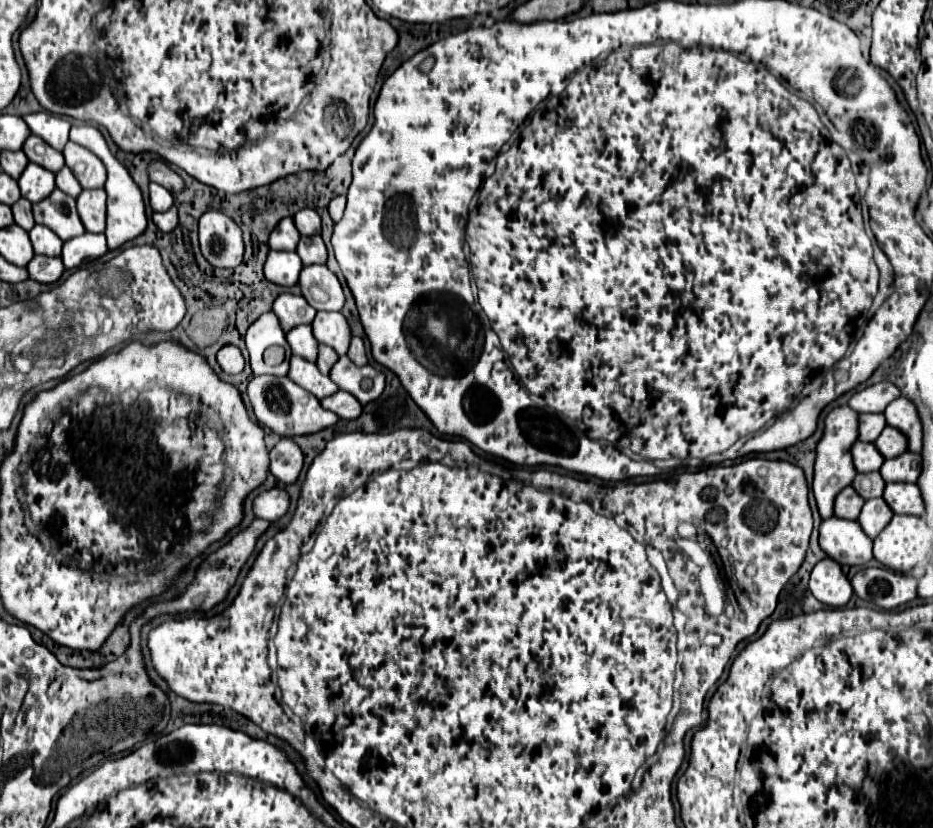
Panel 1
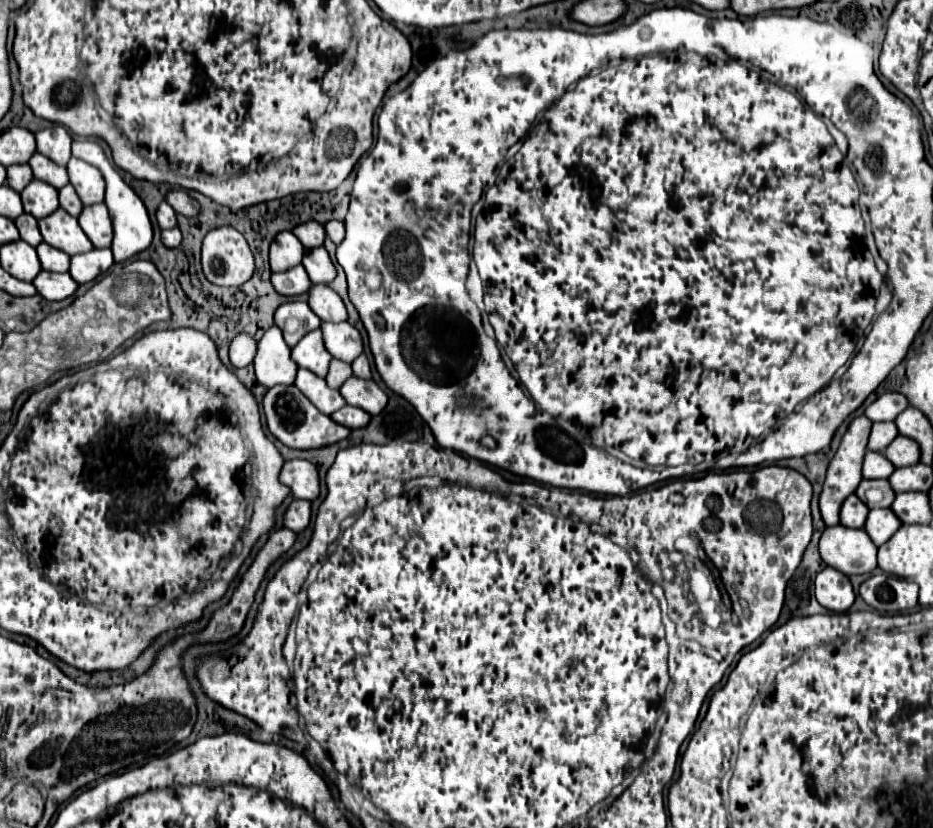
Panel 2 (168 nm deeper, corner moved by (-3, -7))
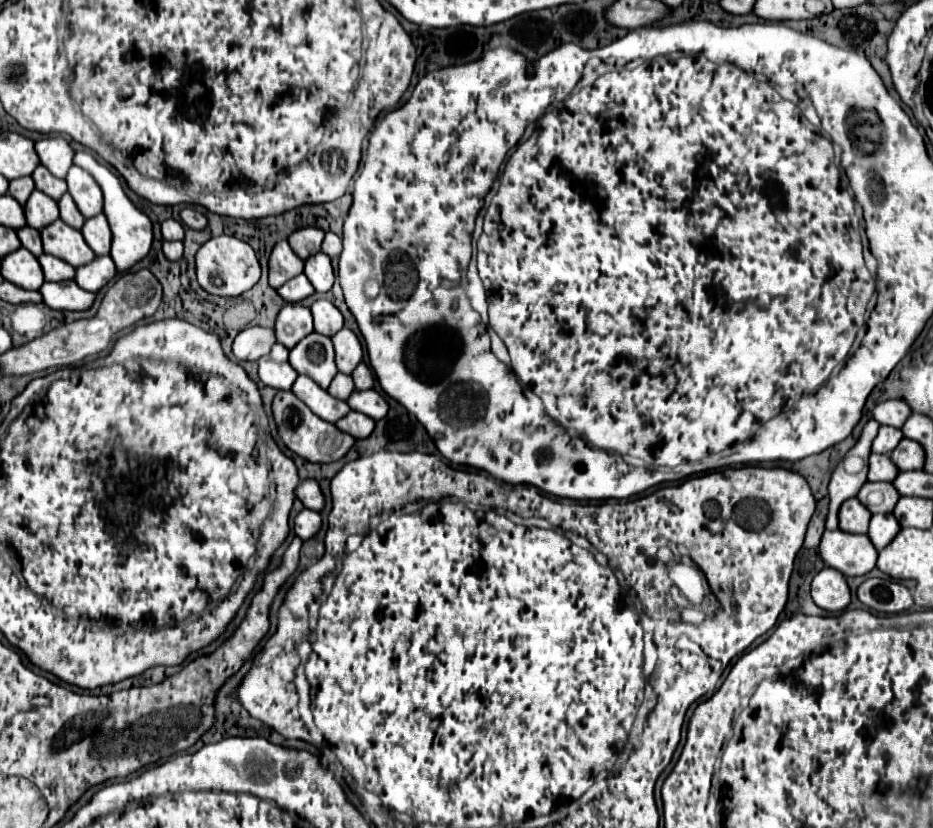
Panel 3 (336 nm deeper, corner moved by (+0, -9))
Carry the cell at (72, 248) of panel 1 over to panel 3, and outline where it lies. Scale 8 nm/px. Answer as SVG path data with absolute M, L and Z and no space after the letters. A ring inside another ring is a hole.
M96 256L90 264L76 268L76 284L86 288L88 292L98 292L104 284L108 284L116 274L116 266L110 256Z

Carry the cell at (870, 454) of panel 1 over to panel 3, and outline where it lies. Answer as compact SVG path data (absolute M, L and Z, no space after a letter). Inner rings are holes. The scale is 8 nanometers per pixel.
M872 454L870 456L870 472L868 472L870 482L878 482L878 480L892 482L898 476L898 472L900 470L894 466L894 462L886 454Z

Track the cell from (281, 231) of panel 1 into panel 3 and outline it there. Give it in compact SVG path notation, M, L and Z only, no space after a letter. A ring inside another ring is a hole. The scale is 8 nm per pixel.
M282 240L274 246L268 266L270 266L270 274L268 274L270 286L280 288L284 282L298 276L304 270L304 260L294 256L294 250L290 248L288 240Z

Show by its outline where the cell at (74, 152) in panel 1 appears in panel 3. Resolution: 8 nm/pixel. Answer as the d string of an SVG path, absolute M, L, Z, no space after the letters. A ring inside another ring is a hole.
M72 166L66 176L68 192L74 198L78 210L84 214L84 218L92 218L102 212L102 190L98 182L82 168Z

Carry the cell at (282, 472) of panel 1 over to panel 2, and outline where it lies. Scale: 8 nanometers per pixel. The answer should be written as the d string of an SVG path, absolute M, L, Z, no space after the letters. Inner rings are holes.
M289 460L281 470L281 482L285 482L295 498L317 500L319 498L319 474L315 464L305 460Z

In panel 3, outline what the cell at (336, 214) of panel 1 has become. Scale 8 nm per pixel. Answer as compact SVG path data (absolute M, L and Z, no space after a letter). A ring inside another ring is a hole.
M326 232L326 236L324 236L324 242L322 242L322 252L324 252L324 254L328 254L330 258L334 258L334 256L340 256L340 252L342 252L340 236L336 236L334 232Z

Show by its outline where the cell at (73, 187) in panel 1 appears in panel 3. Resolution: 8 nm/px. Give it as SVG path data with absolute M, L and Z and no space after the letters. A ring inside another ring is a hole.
M66 192L60 200L58 200L58 208L60 208L60 218L68 224L68 226L72 226L72 228L82 228L82 224L84 224L84 216L80 214L80 210L76 208L76 204L74 204L74 200L72 200L72 196Z

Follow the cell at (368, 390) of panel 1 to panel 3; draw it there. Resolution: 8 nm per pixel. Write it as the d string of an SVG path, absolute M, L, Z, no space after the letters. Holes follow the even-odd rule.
M354 390L348 396L348 406L356 412L362 412L374 420L380 420L386 416L388 412L388 404L386 400L376 392L376 390Z

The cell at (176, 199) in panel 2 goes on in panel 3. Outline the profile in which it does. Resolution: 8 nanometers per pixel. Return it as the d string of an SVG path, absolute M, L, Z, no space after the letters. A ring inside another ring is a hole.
M182 208L180 218L182 218L182 222L184 222L186 226L190 226L190 228L194 228L194 230L202 230L202 228L206 226L206 222L208 222L204 214L198 214L198 212L192 210L192 208Z

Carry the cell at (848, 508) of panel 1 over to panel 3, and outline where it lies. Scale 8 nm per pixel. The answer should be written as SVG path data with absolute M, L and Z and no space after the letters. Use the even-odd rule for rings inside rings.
M850 498L840 506L840 530L852 534L866 534L870 516L872 514L866 506L862 506L856 498Z

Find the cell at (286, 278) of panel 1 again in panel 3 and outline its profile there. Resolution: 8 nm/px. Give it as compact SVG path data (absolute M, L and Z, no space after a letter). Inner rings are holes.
M298 274L296 278L292 278L284 286L280 286L278 294L286 302L300 302L300 300L308 298L310 294L314 294L314 288L312 288L312 284L308 282L308 278L304 274Z

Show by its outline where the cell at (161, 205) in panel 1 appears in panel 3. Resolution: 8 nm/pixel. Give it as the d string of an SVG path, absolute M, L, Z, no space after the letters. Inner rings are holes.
M168 218L168 220L162 222L162 236L164 236L164 240L182 240L184 238L184 228L178 220Z

